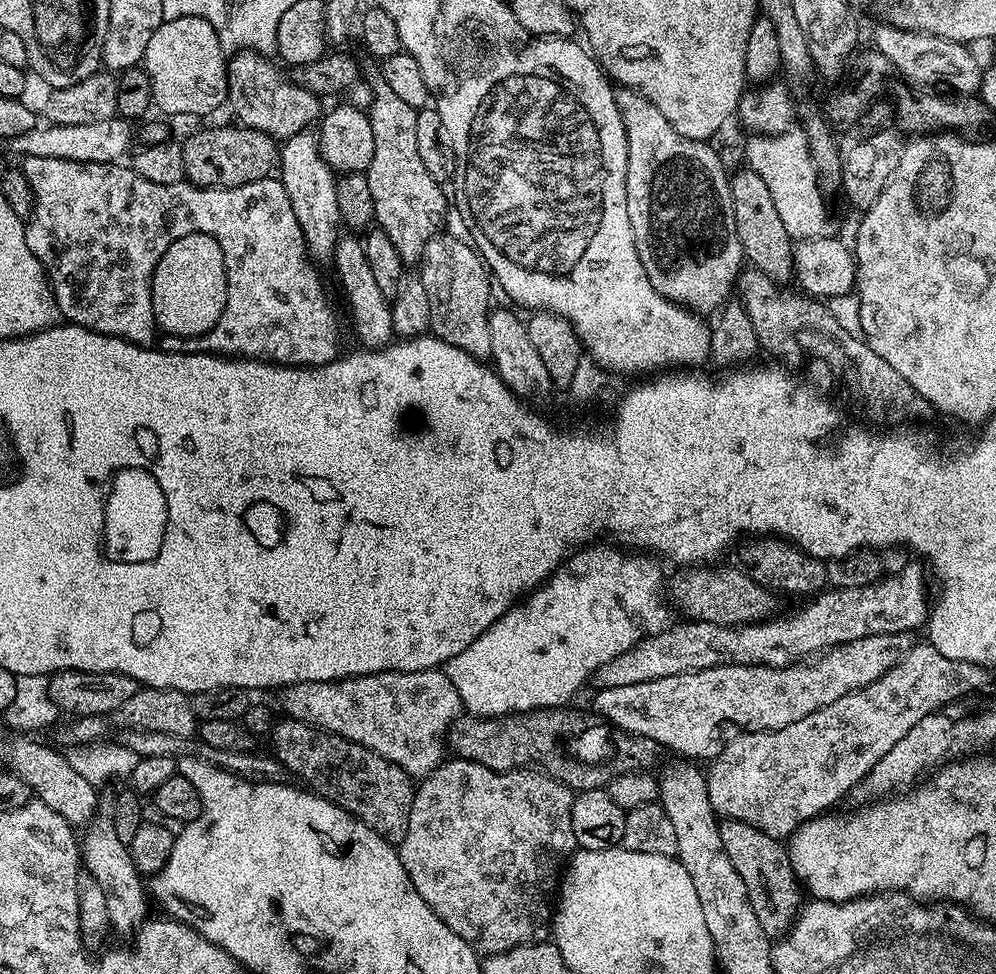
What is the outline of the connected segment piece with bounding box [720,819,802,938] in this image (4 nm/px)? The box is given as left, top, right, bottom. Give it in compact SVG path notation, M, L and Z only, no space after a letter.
M721 819L720 833L730 863L734 870L738 870L742 882L746 882L746 894L750 898L750 906L754 906L754 915L758 917L762 930L766 930L770 938L783 936L792 927L796 913L802 907L802 885L792 869L787 847L777 837L737 820Z

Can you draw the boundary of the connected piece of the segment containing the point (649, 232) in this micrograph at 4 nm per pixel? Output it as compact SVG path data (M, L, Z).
M623 86L615 89L618 110L622 114L622 122L626 126L626 146L628 147L628 169L626 170L626 214L630 214L630 230L634 230L634 246L638 250L638 258L642 258L642 266L646 270L646 278L650 278L650 286L658 290L668 300L680 304L683 308L688 308L697 314L715 313L733 295L737 287L740 273L746 264L746 257L742 250L742 242L738 242L738 230L734 222L734 202L732 201L732 182L729 169L722 166L719 151L711 143L686 138L666 122L666 117L662 115L662 110L654 106L640 92L635 92L633 88Z

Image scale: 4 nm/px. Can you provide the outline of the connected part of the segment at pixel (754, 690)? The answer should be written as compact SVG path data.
M907 632L874 634L839 644L836 648L829 648L819 658L788 664L784 668L771 668L765 664L719 664L697 672L654 678L650 682L634 682L634 686L610 686L595 693L596 708L604 715L601 717L615 728L650 738L661 749L668 751L669 748L670 751L677 752L680 755L677 757L692 762L710 762L726 743L725 737L720 737L720 727L724 723L737 724L737 729L754 732L773 732L782 726L790 726L801 718L806 718L806 714L814 714L822 710L822 706L830 706L830 702L838 702L838 698L862 686L870 686L870 682L882 678L882 674L899 664L912 649L912 638Z

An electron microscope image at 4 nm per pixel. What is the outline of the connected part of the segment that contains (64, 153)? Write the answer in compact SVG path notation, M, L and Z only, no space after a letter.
M113 118L93 124L79 124L78 126L51 122L45 123L45 125L45 128L37 126L31 128L26 134L14 138L10 142L10 148L20 152L21 157L66 158L76 162L98 162L99 164L114 164L123 161L134 148L134 143L132 144L132 136L134 140L133 125L123 118Z

